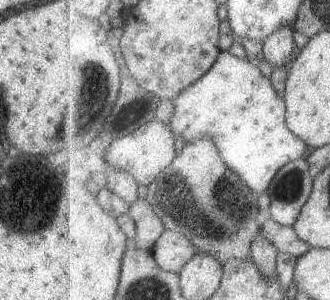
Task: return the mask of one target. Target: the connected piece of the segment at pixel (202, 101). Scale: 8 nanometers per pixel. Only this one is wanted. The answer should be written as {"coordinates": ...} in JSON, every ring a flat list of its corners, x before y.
{"coordinates":[[222,51,221,58,212,70,197,83,191,84,173,103,175,113,170,126,174,132,182,134,188,144,212,137,221,148,226,164,238,172,258,194,268,193,278,172,290,161,303,159,306,150,311,150,309,144,290,128,287,100,278,92,273,79,268,78,262,68,250,60,239,58,232,52]]}

